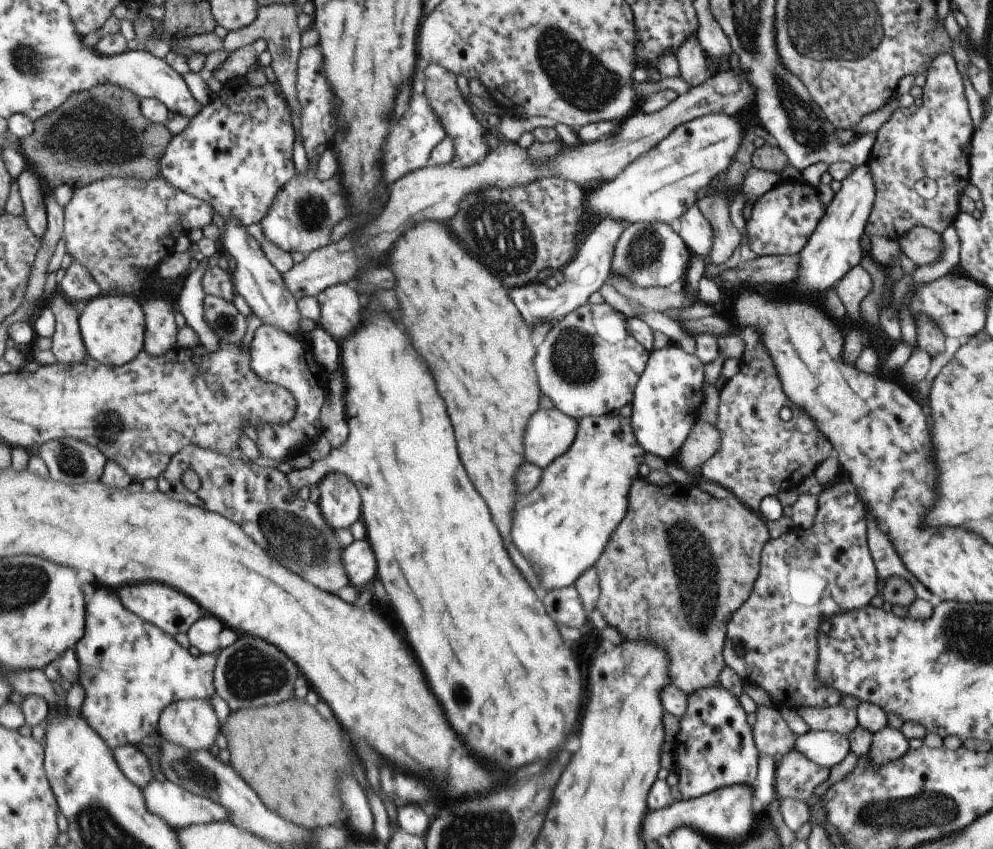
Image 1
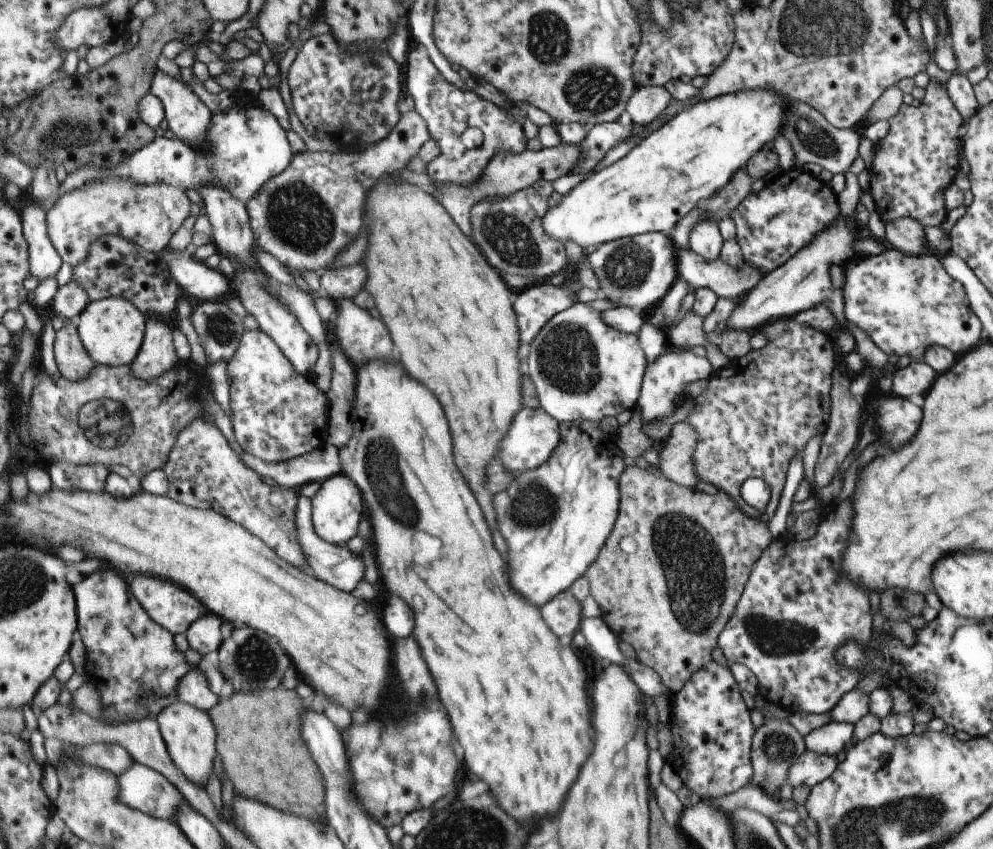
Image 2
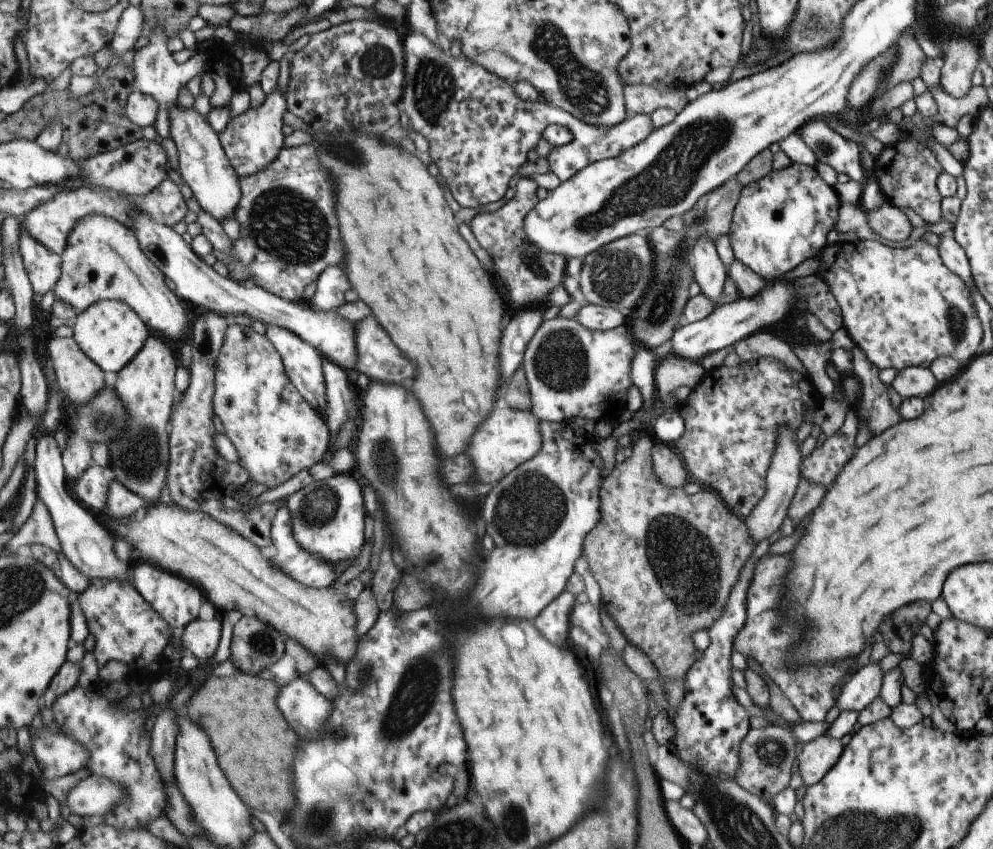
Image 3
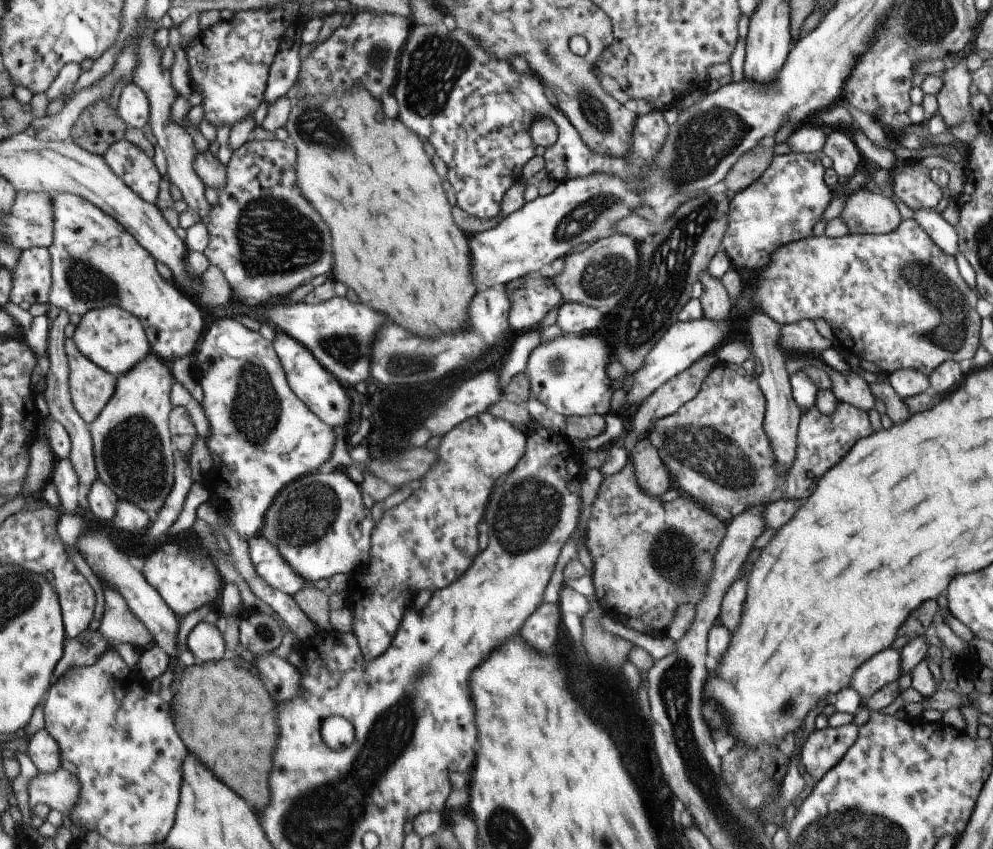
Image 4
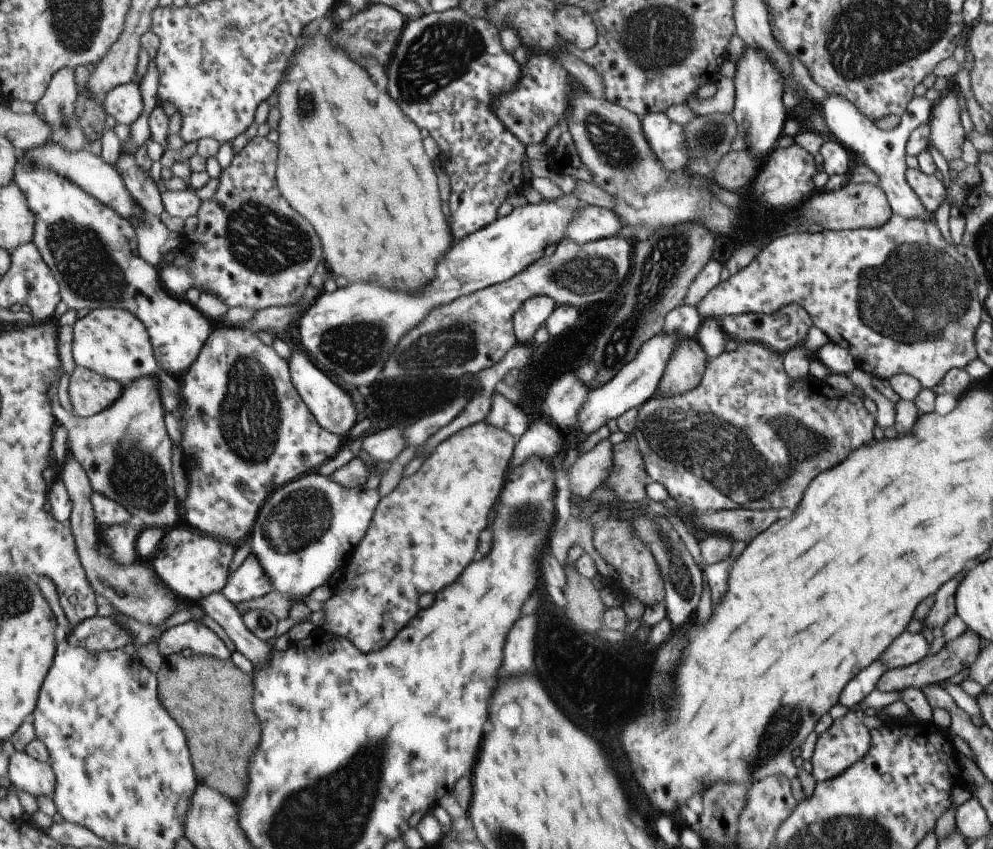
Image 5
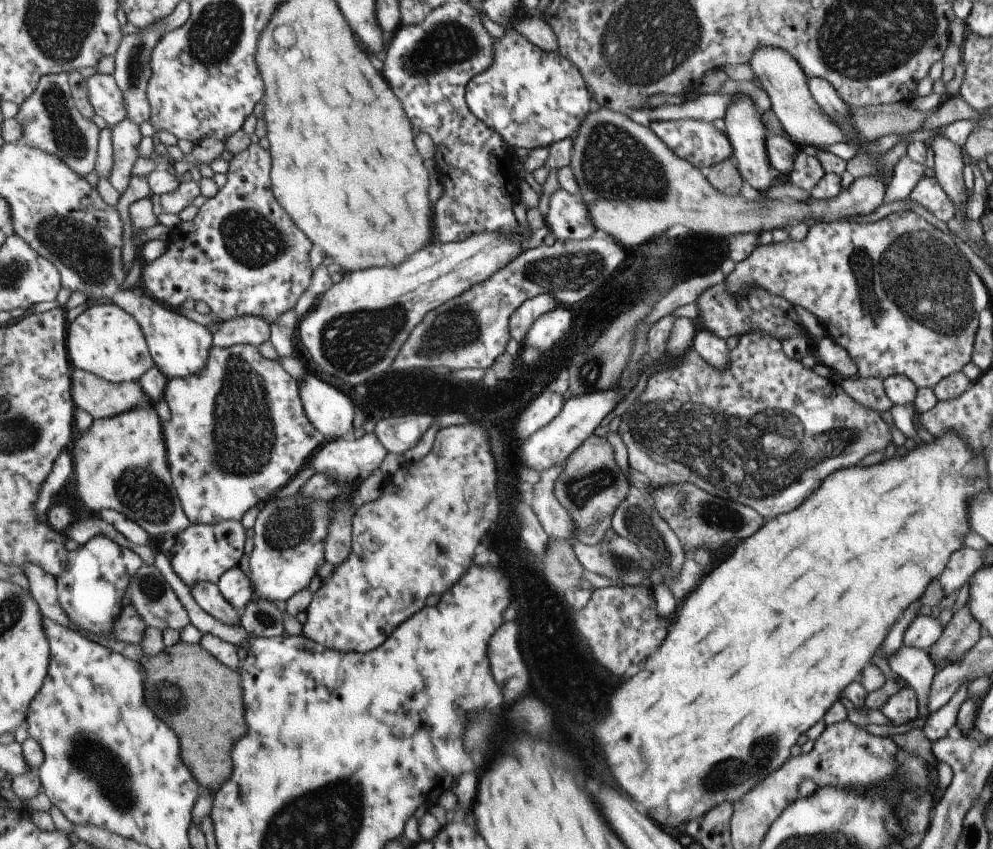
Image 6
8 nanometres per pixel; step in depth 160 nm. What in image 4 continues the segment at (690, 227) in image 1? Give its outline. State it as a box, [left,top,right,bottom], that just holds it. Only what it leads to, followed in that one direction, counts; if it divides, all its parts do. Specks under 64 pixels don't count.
[698,269,732,320]

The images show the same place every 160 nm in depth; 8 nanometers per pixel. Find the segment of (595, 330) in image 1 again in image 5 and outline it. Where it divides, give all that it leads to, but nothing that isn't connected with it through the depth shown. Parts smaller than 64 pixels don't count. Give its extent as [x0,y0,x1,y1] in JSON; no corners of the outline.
[544,372,590,431]

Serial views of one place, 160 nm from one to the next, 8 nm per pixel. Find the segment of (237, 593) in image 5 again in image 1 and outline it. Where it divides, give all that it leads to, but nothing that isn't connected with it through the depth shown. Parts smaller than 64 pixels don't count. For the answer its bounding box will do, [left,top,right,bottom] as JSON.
[342,536,377,586]

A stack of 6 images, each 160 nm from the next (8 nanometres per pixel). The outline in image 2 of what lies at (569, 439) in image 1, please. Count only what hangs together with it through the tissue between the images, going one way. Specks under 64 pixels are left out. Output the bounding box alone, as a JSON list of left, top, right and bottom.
[499,407,563,474]

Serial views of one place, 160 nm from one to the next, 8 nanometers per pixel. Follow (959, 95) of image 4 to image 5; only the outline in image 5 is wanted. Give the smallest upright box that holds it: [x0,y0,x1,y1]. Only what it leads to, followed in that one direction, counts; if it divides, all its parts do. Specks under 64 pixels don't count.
[928,87,964,161]

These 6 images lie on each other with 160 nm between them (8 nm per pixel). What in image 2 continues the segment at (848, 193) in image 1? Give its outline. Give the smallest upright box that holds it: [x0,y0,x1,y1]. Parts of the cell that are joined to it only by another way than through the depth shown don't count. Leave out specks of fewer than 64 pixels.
[725,212,861,334]

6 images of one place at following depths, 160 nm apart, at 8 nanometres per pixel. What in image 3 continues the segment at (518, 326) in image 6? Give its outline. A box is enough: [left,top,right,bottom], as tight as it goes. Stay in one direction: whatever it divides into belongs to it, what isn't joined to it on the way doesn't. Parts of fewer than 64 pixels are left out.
[470,177,567,309]

